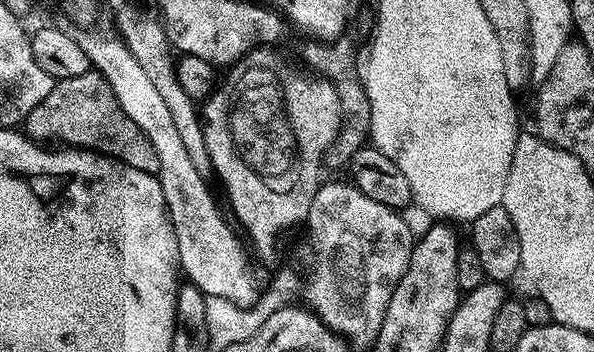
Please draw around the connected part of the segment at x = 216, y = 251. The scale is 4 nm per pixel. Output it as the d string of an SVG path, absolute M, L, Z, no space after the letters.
M98 25L95 35L87 35L77 27L69 31L73 41L85 51L88 64L107 82L117 105L149 138L157 152L158 181L162 185L167 215L177 237L180 270L188 282L206 296L223 297L242 308L254 305L259 296L249 261L238 239L221 217L207 187L206 178L195 170L164 99L157 93L151 79L141 69L140 62L126 47L114 26Z

